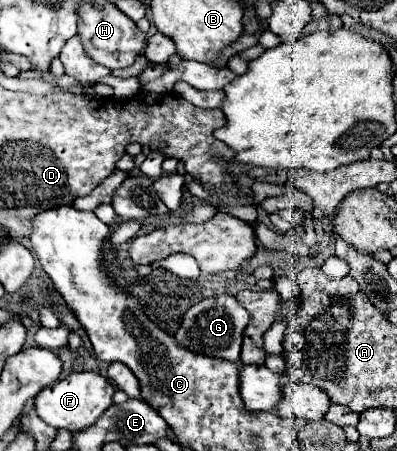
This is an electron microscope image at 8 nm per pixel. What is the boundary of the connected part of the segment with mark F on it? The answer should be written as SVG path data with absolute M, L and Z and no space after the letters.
M73 372L67 378L59 380L57 384L51 384L49 388L43 388L35 396L35 410L41 420L45 420L53 428L63 428L71 432L79 432L89 428L99 420L99 416L113 404L113 392L115 386L103 378L99 372Z

